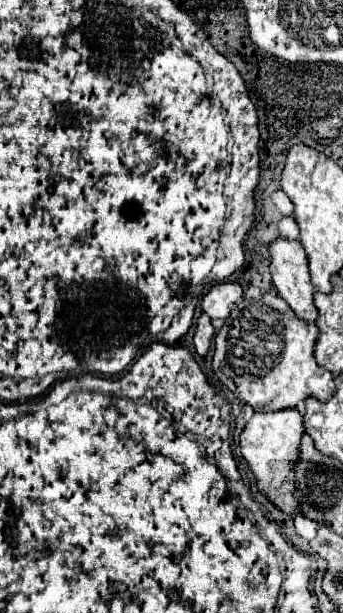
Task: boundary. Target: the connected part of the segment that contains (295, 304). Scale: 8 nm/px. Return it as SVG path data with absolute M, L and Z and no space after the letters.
M278 237L268 245L270 251L270 275L272 275L272 285L276 287L278 295L290 305L290 309L304 321L314 323L318 317L318 311L314 307L312 295L314 295L314 285L310 281L308 273L308 261L302 245L298 241L290 241L286 237Z

